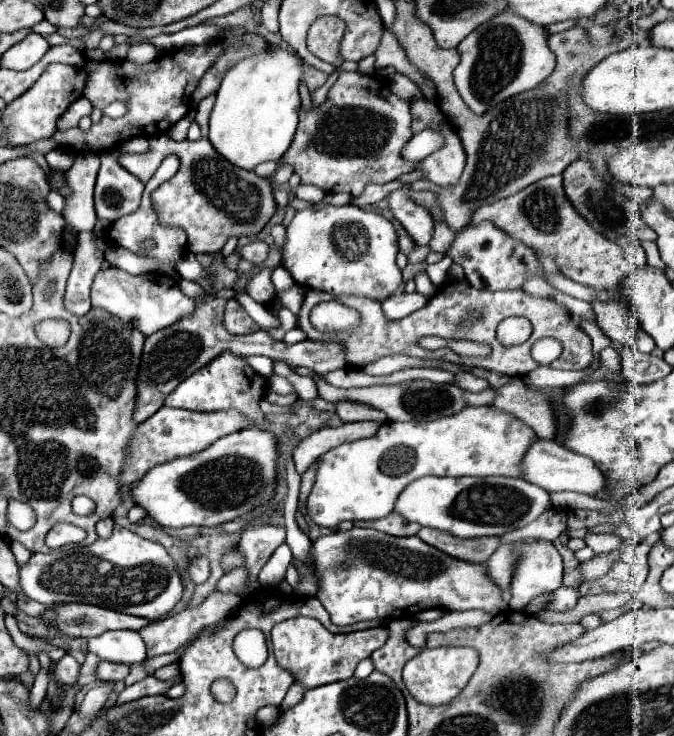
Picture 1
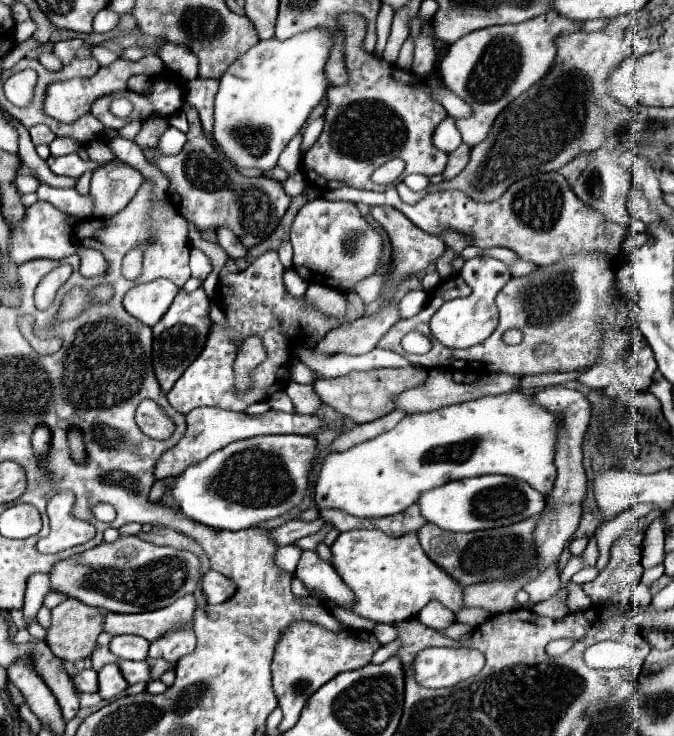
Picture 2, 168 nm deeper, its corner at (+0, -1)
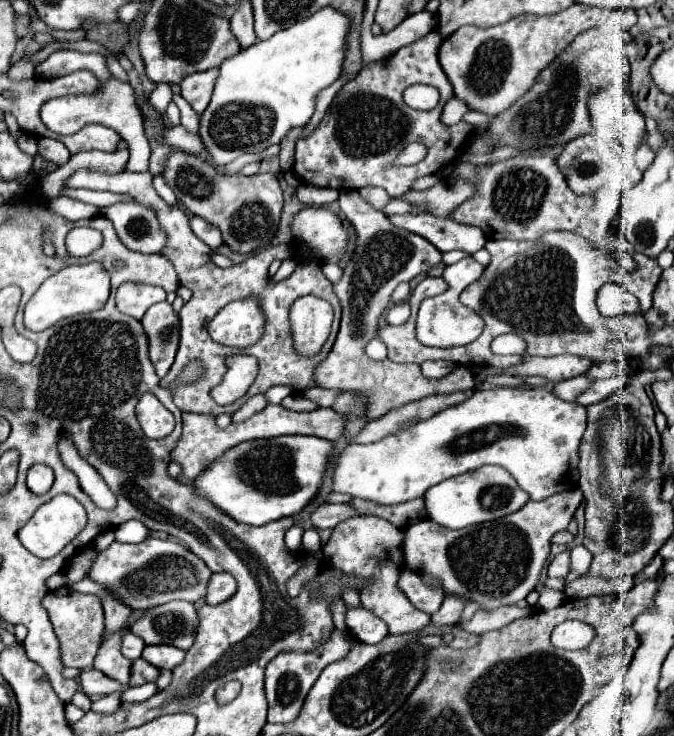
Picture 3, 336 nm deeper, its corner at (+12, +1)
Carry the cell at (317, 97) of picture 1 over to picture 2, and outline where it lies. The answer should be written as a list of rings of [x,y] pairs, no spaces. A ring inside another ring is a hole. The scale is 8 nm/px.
[[[318,116],[318,118],[314,118],[314,120],[310,120],[306,124],[306,128],[304,128],[304,140],[302,140],[302,148],[300,148],[302,154],[312,148],[312,144],[316,142],[316,138],[322,132],[322,124],[324,124],[324,116]]]

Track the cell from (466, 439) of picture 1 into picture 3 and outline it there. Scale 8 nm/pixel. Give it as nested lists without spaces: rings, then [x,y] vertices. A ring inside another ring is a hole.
[[[490,388],[476,390],[464,404],[446,408],[428,420],[416,422],[410,428],[386,436],[374,444],[350,444],[334,466],[334,492],[346,492],[354,498],[374,500],[380,504],[400,504],[424,496],[424,492],[442,480],[472,472],[484,464],[506,468],[518,486],[528,492],[532,500],[544,500],[560,490],[576,488],[578,446],[586,430],[586,408],[576,402],[564,402],[542,388]]]

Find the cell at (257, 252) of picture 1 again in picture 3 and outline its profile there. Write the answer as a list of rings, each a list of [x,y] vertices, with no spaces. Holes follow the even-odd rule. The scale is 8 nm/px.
[[[190,216],[190,228],[192,228],[192,232],[194,232],[202,242],[206,242],[210,248],[218,248],[218,246],[222,244],[220,230],[214,228],[212,224],[208,224],[206,220],[202,220],[200,216]]]

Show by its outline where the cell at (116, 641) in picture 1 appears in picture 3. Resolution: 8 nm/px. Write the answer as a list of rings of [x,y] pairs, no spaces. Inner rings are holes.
[[[128,632],[128,634],[124,636],[124,640],[122,640],[122,654],[124,654],[126,658],[130,658],[130,660],[136,660],[136,658],[140,658],[144,646],[146,646],[146,644],[144,644],[142,638],[138,638],[136,634]]]

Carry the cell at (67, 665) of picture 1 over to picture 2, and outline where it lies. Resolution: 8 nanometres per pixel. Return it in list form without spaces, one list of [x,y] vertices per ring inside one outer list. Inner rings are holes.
[[[80,670],[80,674],[72,676],[72,684],[78,692],[96,692],[96,678],[94,670]]]

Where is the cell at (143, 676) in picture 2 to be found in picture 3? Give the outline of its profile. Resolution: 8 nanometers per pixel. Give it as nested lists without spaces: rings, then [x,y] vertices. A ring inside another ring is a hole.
[[[134,660],[132,662],[132,686],[142,686],[146,682],[156,682],[156,678],[160,676],[160,670],[154,668],[152,664],[148,664],[146,660]]]

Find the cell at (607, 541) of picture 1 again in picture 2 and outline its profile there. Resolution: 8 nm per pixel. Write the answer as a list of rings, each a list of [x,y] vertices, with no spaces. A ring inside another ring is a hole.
[[[590,538],[590,542],[588,542],[588,546],[586,546],[586,550],[584,550],[582,556],[584,556],[584,560],[586,560],[588,566],[596,564],[596,560],[598,560],[598,544],[596,544],[594,538]]]

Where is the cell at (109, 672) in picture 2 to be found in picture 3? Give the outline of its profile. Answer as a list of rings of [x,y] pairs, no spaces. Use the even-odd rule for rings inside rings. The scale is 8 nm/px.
[[[134,610],[132,616],[128,618],[128,622],[124,624],[122,630],[106,636],[106,640],[102,642],[100,646],[100,652],[94,660],[94,668],[104,672],[106,676],[114,678],[114,680],[120,680],[122,684],[128,684],[130,682],[130,670],[132,670],[132,660],[124,658],[122,652],[120,652],[120,642],[122,642],[122,636],[130,630],[130,626],[144,616],[146,610]]]

